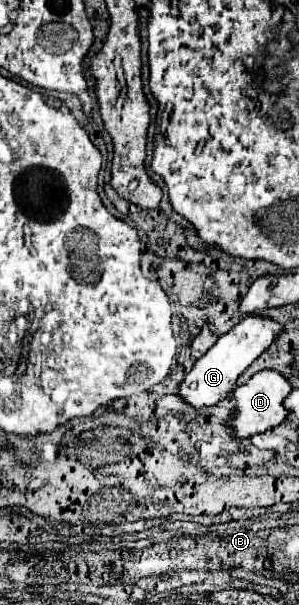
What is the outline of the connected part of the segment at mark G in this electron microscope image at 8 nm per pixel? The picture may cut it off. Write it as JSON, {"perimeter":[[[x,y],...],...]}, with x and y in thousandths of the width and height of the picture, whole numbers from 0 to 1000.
{"perimeter":[[[866,519],[819,522],[793,539],[779,539],[759,552],[746,552],[679,592],[652,598],[645,612],[599,638],[599,651],[652,674],[706,671],[739,664],[746,658],[773,658],[779,645],[793,641],[799,621],[893,579],[893,572],[906,572],[906,565],[920,565],[940,555],[940,549],[946,549],[946,536],[920,532],[913,526],[866,522]]]}

